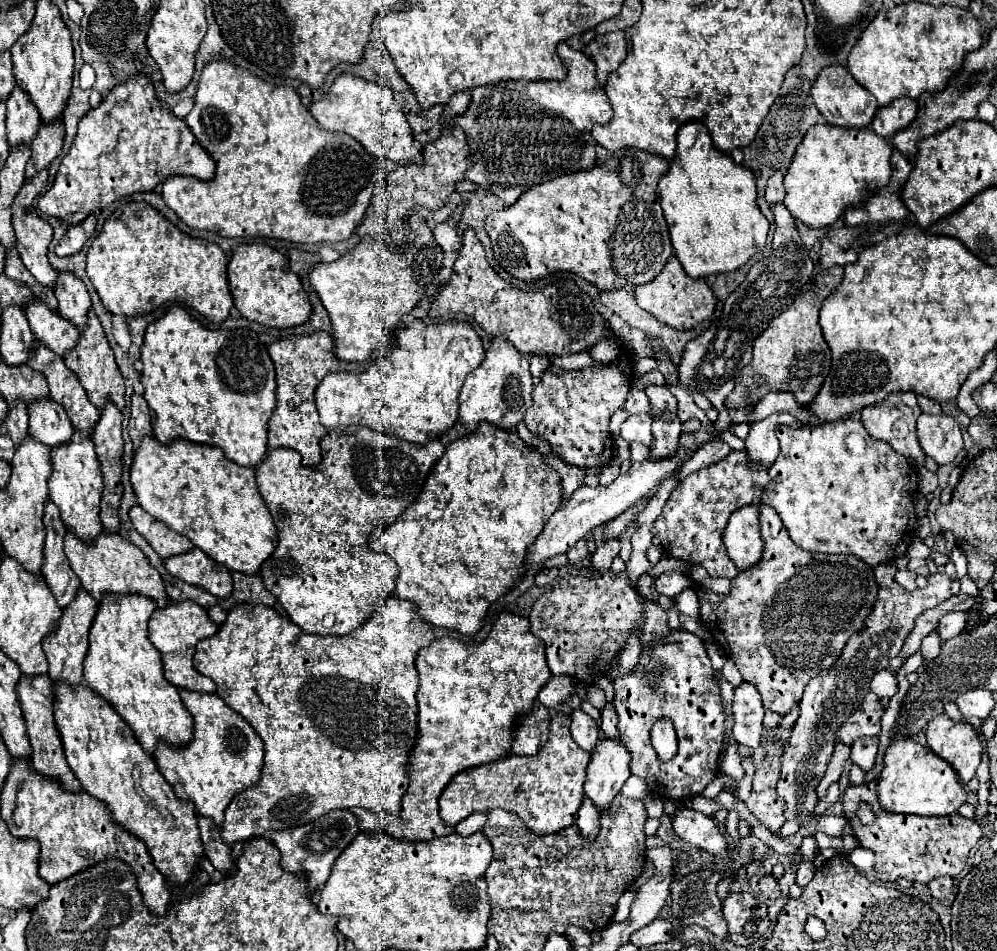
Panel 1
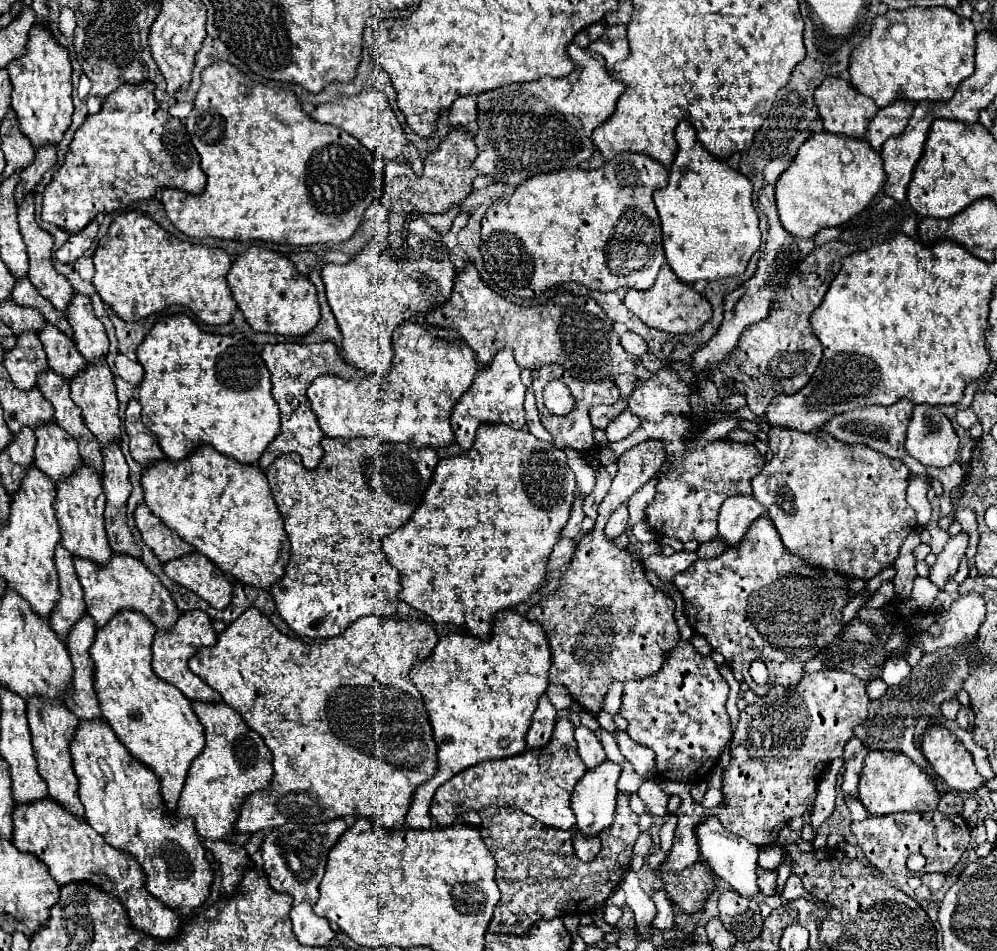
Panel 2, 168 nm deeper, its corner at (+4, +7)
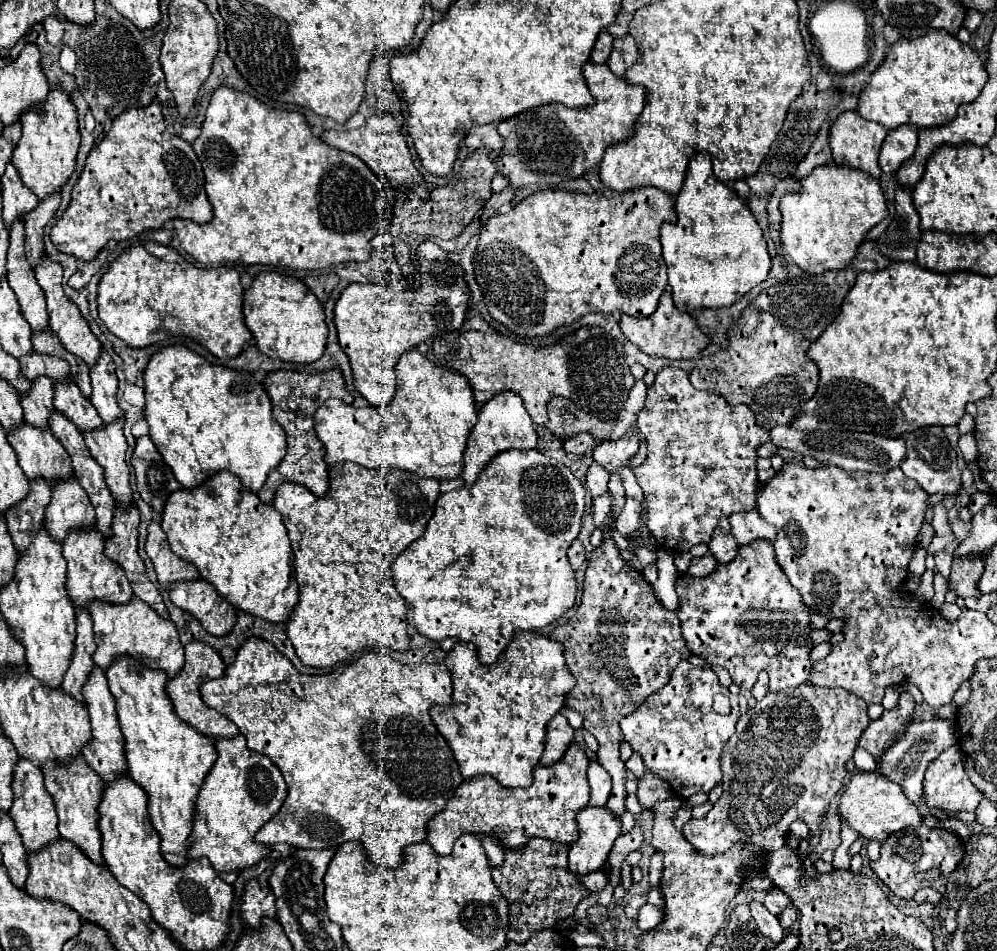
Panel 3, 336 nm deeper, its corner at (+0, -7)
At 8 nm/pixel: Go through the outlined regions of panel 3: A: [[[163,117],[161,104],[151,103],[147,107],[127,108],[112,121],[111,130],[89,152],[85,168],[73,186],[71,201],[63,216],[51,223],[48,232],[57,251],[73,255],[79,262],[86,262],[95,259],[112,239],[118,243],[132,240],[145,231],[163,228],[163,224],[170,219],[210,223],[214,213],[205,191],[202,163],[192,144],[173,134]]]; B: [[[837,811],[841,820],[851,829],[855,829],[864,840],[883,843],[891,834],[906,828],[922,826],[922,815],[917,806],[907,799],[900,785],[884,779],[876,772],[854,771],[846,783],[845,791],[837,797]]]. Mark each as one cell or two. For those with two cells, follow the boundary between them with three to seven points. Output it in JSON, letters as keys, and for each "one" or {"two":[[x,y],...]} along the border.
{"A":"one","B":"one"}

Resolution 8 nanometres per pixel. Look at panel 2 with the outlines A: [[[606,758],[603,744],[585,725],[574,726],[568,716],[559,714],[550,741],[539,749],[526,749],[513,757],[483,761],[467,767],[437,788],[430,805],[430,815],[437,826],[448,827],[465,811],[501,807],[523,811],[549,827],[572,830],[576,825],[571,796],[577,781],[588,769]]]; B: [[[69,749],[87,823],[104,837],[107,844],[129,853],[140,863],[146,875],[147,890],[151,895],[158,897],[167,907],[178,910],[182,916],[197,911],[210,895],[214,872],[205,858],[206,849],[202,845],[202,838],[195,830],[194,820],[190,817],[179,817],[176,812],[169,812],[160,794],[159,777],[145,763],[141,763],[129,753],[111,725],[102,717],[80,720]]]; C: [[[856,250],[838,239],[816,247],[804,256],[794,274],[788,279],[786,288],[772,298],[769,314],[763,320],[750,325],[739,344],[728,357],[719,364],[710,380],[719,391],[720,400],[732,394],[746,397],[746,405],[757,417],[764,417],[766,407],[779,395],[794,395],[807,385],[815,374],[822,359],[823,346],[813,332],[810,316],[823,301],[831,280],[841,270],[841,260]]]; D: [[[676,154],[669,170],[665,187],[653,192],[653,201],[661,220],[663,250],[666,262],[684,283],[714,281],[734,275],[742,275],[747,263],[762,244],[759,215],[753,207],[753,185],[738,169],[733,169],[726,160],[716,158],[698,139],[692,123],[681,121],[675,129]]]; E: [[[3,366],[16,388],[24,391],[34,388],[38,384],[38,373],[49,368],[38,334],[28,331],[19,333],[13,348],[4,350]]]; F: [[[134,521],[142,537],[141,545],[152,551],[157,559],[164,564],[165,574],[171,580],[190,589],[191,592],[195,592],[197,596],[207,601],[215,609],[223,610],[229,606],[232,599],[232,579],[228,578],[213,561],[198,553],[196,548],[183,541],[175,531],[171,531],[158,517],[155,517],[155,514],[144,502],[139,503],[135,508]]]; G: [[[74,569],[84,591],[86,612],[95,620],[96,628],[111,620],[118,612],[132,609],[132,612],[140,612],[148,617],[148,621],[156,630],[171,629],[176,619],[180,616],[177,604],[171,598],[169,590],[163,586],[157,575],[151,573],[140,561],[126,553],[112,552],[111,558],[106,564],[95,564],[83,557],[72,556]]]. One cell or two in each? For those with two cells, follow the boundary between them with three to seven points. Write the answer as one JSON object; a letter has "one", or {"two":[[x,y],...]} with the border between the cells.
{"A":{"two":[[575,726],[573,738],[576,743],[577,752],[579,758],[588,768]]},"B":"one","C":"one","D":"one","E":"one","F":{"two":[[195,550],[171,558],[163,563]]},"G":"one"}

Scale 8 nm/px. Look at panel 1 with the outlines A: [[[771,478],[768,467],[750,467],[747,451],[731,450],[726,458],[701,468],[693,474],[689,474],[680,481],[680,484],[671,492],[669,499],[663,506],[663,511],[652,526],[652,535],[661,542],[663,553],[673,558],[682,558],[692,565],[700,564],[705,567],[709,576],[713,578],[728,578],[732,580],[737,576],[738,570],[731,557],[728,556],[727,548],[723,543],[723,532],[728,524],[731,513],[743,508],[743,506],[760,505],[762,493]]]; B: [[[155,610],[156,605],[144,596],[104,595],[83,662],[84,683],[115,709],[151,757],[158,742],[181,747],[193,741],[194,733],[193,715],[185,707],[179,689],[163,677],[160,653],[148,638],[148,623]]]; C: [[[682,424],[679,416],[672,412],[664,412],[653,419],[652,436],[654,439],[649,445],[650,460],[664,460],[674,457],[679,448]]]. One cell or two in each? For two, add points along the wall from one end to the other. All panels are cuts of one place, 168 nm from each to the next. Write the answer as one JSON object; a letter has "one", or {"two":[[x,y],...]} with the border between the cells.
{"A":"one","B":"one","C":"one"}

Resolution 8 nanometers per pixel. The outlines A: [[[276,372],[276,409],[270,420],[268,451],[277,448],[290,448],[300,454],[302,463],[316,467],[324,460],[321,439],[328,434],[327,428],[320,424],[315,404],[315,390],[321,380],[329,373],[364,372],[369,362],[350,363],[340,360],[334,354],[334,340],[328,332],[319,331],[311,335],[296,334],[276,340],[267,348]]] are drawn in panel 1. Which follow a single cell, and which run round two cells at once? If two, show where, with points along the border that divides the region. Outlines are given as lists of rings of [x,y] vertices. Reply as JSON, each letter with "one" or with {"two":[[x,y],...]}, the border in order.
{"A":"one"}

